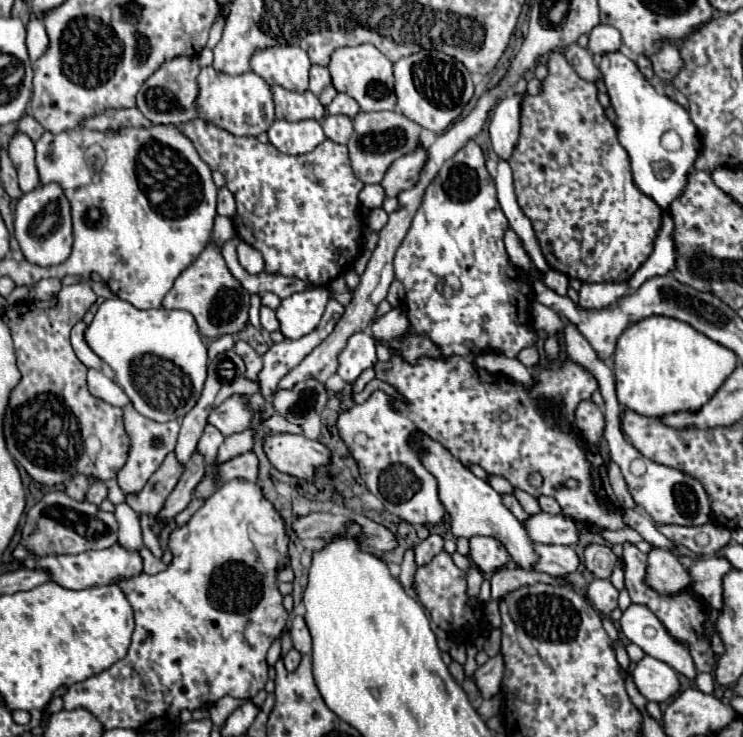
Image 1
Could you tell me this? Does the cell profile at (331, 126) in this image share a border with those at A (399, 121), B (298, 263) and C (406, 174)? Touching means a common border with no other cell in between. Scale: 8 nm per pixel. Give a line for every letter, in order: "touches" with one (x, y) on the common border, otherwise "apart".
A: touches (352, 132)
B: touches (334, 141)
C: apart

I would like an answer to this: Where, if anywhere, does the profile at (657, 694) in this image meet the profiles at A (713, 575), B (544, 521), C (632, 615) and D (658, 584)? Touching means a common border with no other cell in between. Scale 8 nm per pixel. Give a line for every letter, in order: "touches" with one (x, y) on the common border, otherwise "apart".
A: apart
B: apart
C: touches (663, 661)
D: apart

